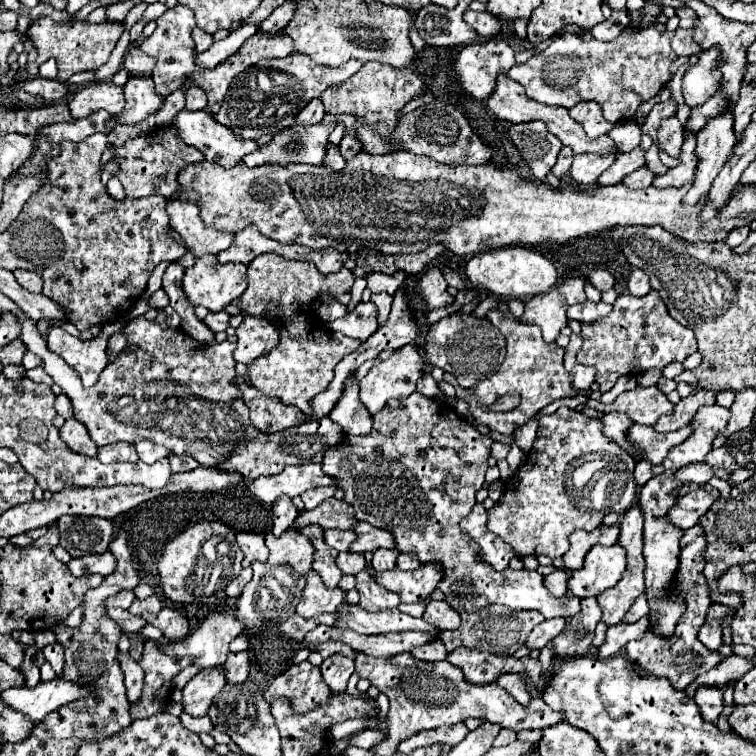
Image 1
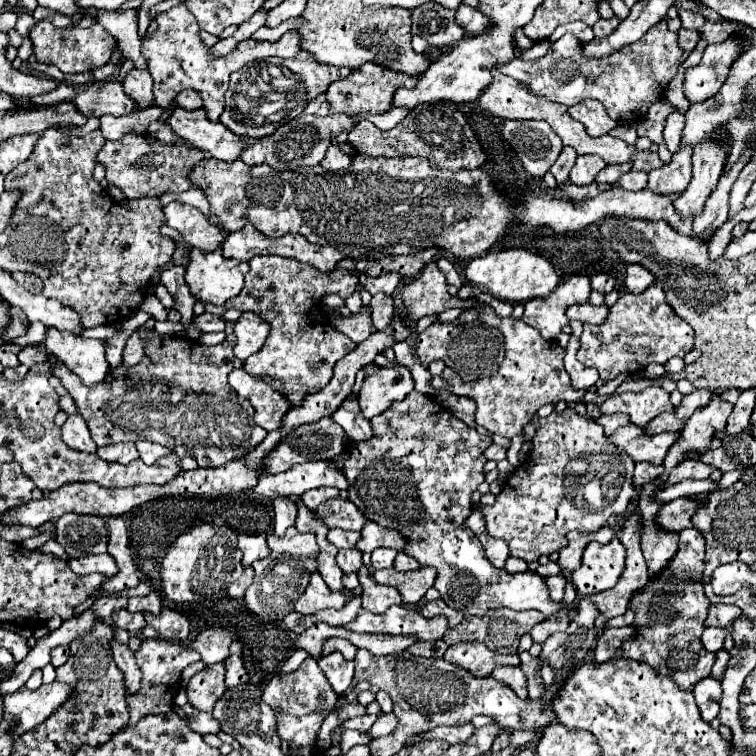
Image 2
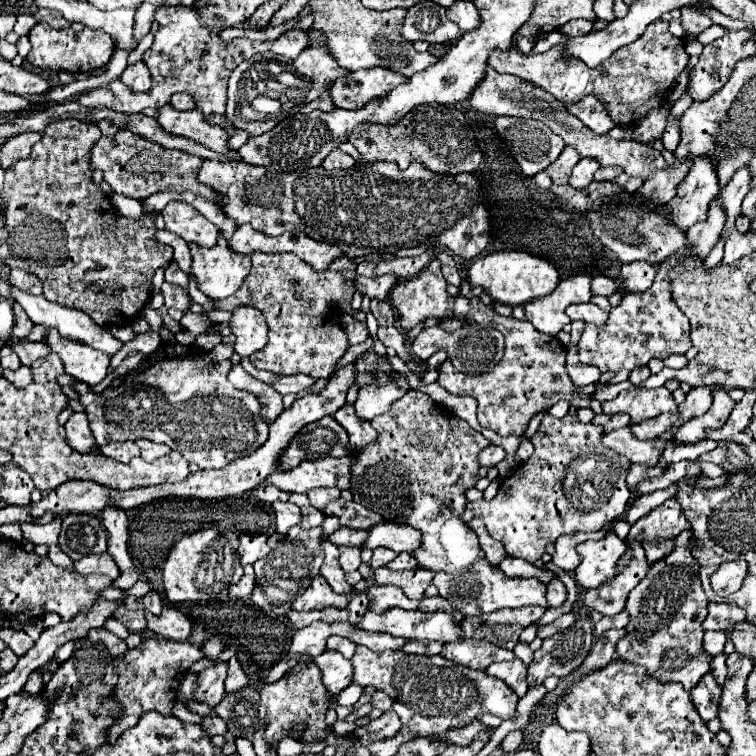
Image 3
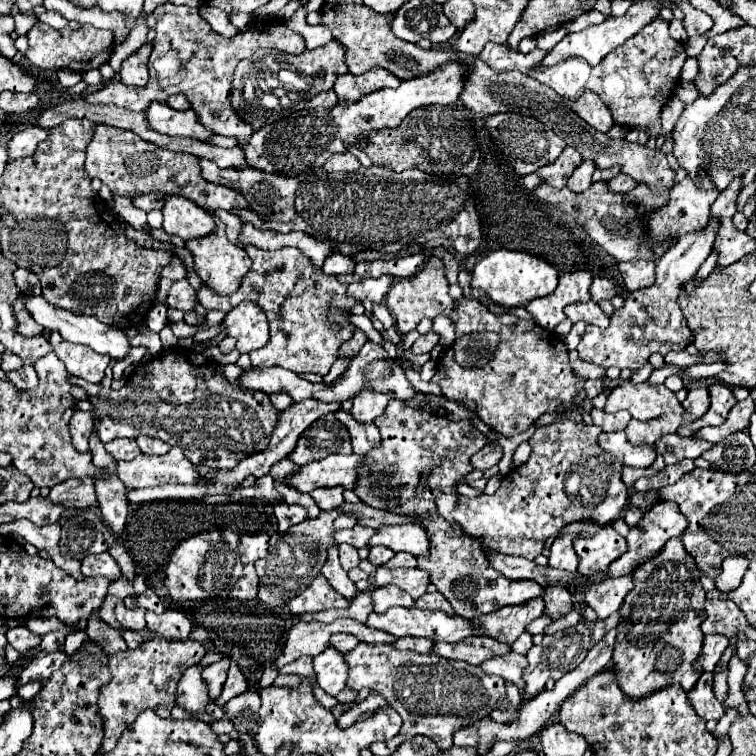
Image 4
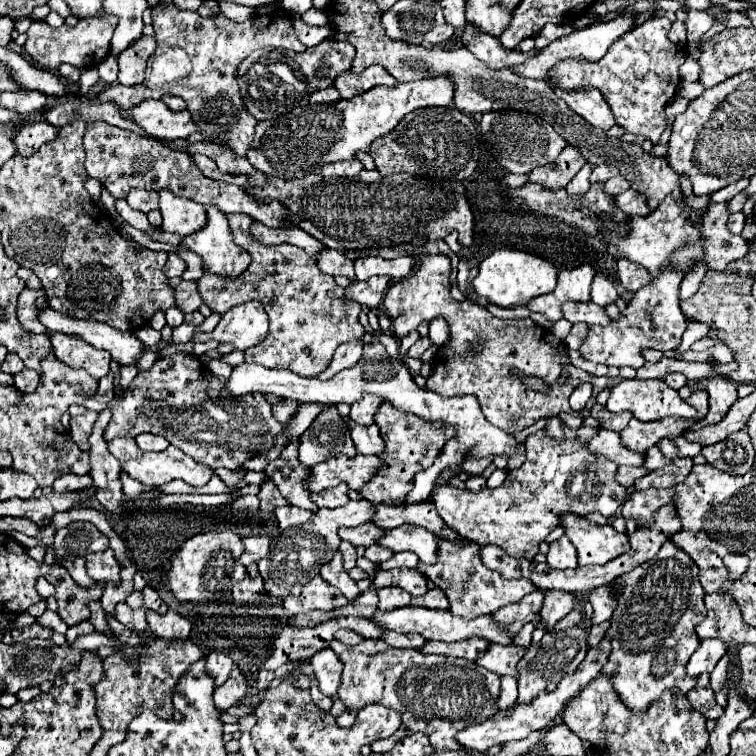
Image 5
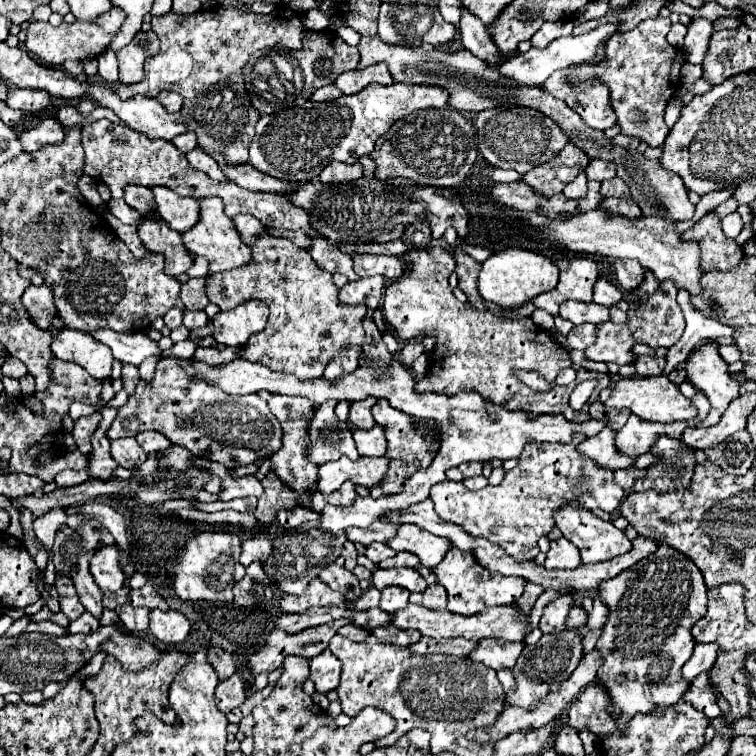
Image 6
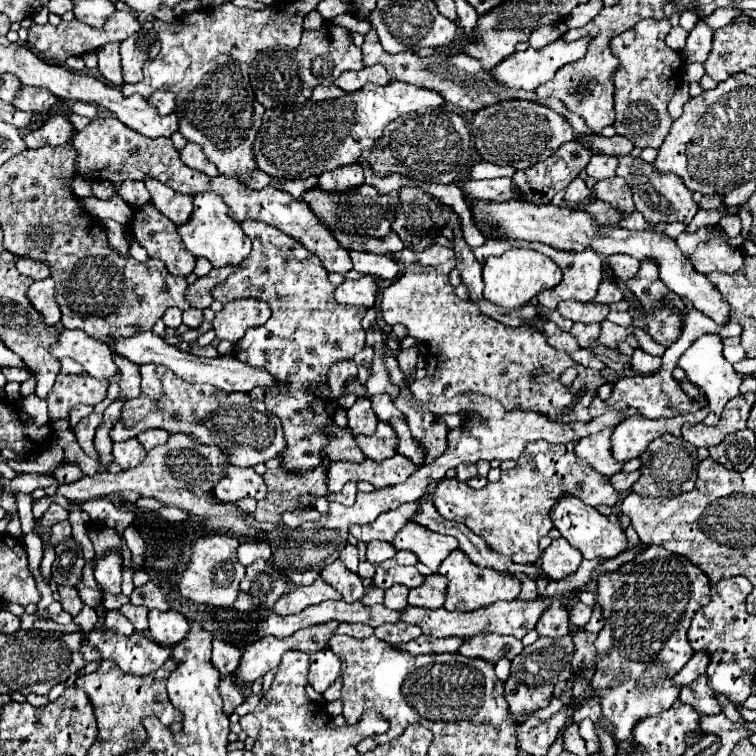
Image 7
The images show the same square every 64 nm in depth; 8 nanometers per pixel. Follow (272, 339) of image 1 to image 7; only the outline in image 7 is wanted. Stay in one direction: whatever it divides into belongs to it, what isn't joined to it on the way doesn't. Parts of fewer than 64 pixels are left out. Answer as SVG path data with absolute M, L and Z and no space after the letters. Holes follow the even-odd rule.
M256 298L234 300L234 302L228 302L216 314L212 328L214 328L218 340L238 342L244 338L248 328L264 326L264 322L268 318L270 318L270 308L266 302L256 300Z

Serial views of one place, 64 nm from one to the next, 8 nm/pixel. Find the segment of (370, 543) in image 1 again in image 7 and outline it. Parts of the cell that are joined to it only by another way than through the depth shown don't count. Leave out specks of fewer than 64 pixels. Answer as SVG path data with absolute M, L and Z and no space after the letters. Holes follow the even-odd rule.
M408 522L394 538L392 546L396 550L410 550L418 556L422 564L426 564L432 572L438 570L442 560L456 550L456 540L452 536L444 534L432 534L430 530L424 530L424 526Z

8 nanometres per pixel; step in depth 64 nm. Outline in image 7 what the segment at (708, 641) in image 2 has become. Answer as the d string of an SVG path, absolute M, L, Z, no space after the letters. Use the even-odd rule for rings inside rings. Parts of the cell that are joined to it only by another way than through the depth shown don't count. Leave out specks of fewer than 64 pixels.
M704 650L694 652L694 656L692 656L692 658L684 664L684 668L674 676L676 684L680 684L680 686L692 684L698 676L702 676L702 674L706 672L708 664L710 664L710 654L708 654L708 652L704 652Z

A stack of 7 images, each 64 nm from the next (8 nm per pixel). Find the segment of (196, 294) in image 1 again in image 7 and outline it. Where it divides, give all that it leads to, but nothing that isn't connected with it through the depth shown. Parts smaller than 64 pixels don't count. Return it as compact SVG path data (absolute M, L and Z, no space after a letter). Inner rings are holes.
M204 192L204 194L194 196L192 218L190 218L190 222L186 222L184 226L178 228L178 234L184 240L186 250L192 256L208 258L214 268L240 264L244 258L248 258L248 254L252 250L252 246L250 246L246 234L240 230L238 222L228 218L228 210L226 210L222 198L218 194L212 194L212 192Z

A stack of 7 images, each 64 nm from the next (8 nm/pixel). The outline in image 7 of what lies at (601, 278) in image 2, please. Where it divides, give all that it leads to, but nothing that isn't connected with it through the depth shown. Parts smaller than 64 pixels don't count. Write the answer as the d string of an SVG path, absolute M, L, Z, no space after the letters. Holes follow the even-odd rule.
M604 280L598 286L598 294L596 294L594 302L598 302L598 304L614 304L614 302L620 302L622 298L624 298L622 296L622 290L614 282Z

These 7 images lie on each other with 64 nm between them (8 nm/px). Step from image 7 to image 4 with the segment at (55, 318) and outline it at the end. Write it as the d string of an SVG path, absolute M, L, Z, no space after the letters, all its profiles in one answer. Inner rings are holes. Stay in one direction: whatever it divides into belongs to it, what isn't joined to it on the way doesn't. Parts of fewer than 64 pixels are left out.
M24 296L16 298L16 302L14 302L14 316L18 320L18 326L16 326L18 334L38 336L42 332L42 326L36 326L36 322L32 322L32 316L28 314L28 310L24 310Z

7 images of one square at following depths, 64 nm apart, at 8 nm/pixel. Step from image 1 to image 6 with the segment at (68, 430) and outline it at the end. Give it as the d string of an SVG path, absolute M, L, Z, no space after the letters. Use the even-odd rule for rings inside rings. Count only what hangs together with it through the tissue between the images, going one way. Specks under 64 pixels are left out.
M94 412L94 414L90 414L90 416L84 416L84 418L78 418L78 420L74 422L72 436L74 436L74 440L76 440L78 450L80 450L82 454L86 454L86 456L88 456L90 450L92 450L90 438L92 438L92 434L94 434L94 430L96 430L98 424L100 424L100 414L98 414L98 412Z

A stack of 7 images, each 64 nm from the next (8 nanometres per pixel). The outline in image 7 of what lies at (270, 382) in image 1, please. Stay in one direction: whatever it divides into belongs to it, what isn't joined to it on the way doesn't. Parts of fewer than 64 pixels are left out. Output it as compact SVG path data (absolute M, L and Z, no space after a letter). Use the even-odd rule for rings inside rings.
M250 218L238 224L242 232L252 240L252 252L238 266L236 272L232 272L224 282L218 282L212 288L212 298L222 302L223 305L238 298L258 298L268 302L272 310L270 320L262 328L248 330L248 334L234 346L234 356L252 366L266 368L274 378L280 378L280 382L290 382L290 390L268 390L264 404L272 414L276 414L282 420L284 438L286 438L286 450L280 454L282 468L288 472L308 472L322 462L320 450L326 442L324 434L318 432L320 424L324 426L324 402L312 396L310 388L326 386L328 368L338 360L354 358L354 354L358 354L364 348L364 328L360 322L366 314L366 308L338 304L334 300L336 288L330 284L328 272L324 270L322 262L314 254L308 254L308 250L304 250L304 246L292 236L286 236L282 230L276 230L274 226Z

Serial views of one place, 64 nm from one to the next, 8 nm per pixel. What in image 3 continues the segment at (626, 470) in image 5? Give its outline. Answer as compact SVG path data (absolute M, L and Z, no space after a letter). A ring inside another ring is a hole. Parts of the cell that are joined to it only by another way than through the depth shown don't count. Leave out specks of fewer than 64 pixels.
M632 464L632 468L628 470L628 486L630 490L636 490L636 486L642 482L642 480L648 480L648 478L656 478L664 472L664 468L658 468L658 466L644 466L644 464Z

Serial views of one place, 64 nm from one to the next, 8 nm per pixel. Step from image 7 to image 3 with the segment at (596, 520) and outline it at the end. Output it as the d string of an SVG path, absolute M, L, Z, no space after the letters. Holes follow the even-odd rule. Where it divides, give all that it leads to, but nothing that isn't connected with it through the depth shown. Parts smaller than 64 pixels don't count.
M610 532L602 540L588 540L580 544L578 552L582 556L582 562L576 568L574 578L578 586L590 590L600 588L618 574L616 564L626 552L626 544L614 532Z

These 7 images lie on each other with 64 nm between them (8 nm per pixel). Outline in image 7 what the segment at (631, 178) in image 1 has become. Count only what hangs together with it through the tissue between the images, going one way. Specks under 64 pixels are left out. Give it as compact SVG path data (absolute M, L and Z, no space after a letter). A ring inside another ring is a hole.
M610 178L610 180L600 180L596 184L596 198L610 202L618 210L628 210L634 212L634 202L632 202L632 192L630 186L624 182L624 178Z

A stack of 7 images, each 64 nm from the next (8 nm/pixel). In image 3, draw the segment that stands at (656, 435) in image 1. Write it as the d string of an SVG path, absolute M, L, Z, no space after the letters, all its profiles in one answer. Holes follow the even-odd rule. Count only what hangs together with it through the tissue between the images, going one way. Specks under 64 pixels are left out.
M626 426L626 428L618 428L618 430L610 432L610 434L604 434L602 442L604 442L606 448L612 448L618 454L626 456L632 464L656 466L662 452L664 452L664 448L666 448L666 442L672 440L672 438L674 438L672 432L664 432L664 434L660 434L658 438L654 438L650 442L642 442Z

